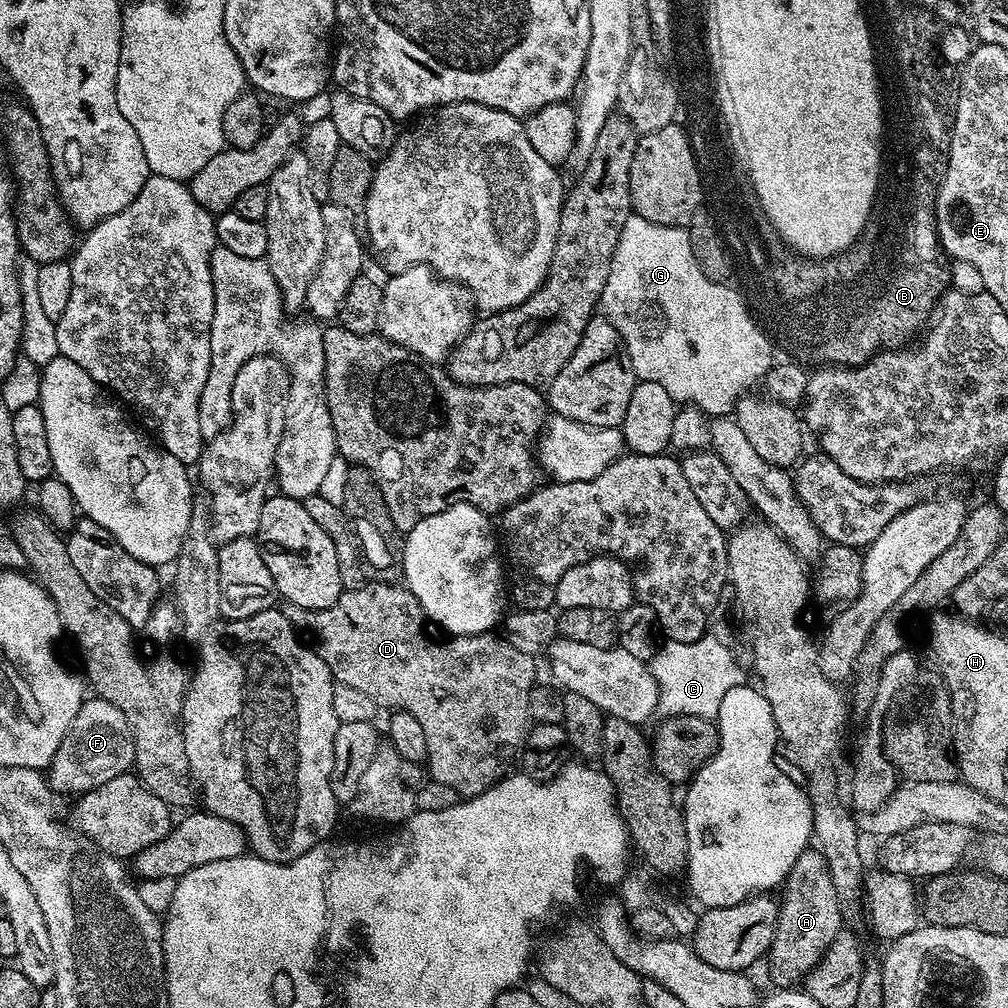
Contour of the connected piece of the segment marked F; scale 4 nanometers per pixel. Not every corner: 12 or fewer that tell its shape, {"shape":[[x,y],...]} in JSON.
{"shape":[[85,699],[48,772],[81,796],[133,769],[125,714]]}

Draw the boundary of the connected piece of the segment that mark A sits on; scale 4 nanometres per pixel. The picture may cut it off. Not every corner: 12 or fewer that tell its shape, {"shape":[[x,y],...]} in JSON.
{"shape":[[823,852],[784,879],[766,963],[799,985],[842,931]]}

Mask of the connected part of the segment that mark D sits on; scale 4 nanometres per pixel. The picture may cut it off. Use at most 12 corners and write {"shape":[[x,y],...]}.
{"shape":[[407,586],[285,603],[337,684],[409,712],[457,797],[513,771],[537,661],[428,640]]}

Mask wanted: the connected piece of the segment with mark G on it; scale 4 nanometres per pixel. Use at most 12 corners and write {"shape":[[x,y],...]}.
{"shape":[[626,218],[600,296],[637,381],[727,417],[755,315],[681,232]]}

